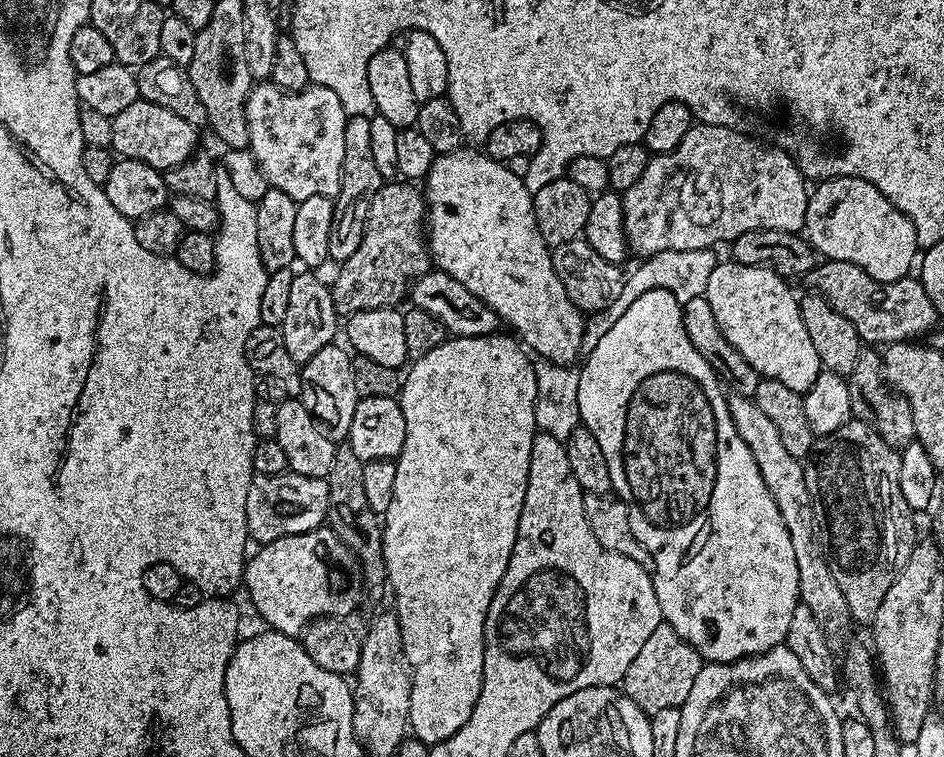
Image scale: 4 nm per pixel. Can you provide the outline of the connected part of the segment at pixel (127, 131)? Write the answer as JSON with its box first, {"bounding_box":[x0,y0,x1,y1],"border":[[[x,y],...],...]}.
{"bounding_box":[111,99,198,170],"border":[[[139,99],[126,106],[122,114],[112,117],[111,151],[125,160],[146,162],[146,166],[167,170],[176,168],[194,155],[198,148],[196,136],[198,129],[190,126],[186,118],[178,118],[174,110],[166,110],[166,106]]]}

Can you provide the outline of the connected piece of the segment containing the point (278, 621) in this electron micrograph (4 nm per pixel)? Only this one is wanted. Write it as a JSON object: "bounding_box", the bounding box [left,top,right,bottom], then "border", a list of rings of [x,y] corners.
{"bounding_box":[242,526,365,637],"border":[[[321,526],[302,534],[283,536],[257,549],[253,556],[251,553],[247,557],[242,588],[248,591],[257,614],[268,623],[265,625],[271,631],[299,637],[312,620],[324,616],[348,618],[359,606],[360,592],[365,591],[360,561],[330,527]]]}

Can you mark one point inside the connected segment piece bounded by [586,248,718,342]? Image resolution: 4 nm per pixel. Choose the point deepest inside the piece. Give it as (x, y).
(683, 273)

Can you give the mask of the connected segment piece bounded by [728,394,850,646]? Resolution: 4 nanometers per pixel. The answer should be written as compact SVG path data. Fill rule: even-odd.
M729 395L728 409L738 434L742 434L742 442L750 446L750 454L754 454L754 462L758 462L762 482L766 482L766 490L770 498L774 498L774 506L778 506L782 522L786 522L790 543L794 545L794 562L798 562L800 603L810 606L829 644L839 645L839 640L848 632L850 617L846 598L842 598L842 590L838 590L838 582L834 582L834 574L830 574L826 530L822 530L822 522L818 522L818 510L814 510L814 502L810 498L810 486L806 486L804 464L798 458L794 458L794 454L789 454L786 445L782 443L782 437L778 434L778 429L770 423L770 418L766 418L766 414L762 414L762 410L758 410L753 397Z

